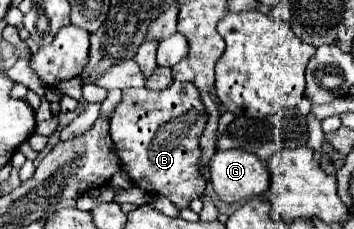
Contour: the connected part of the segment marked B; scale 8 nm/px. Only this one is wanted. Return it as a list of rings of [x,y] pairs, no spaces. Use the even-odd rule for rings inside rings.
[[[173,80],[165,90],[149,90],[149,88],[125,88],[123,98],[111,114],[111,138],[115,144],[115,152],[121,160],[121,168],[129,174],[135,186],[143,188],[149,194],[167,196],[177,208],[187,208],[191,198],[199,198],[205,192],[207,182],[203,182],[199,172],[201,162],[201,146],[199,138],[207,124],[207,108],[199,98],[199,92],[193,82],[177,82]]]

